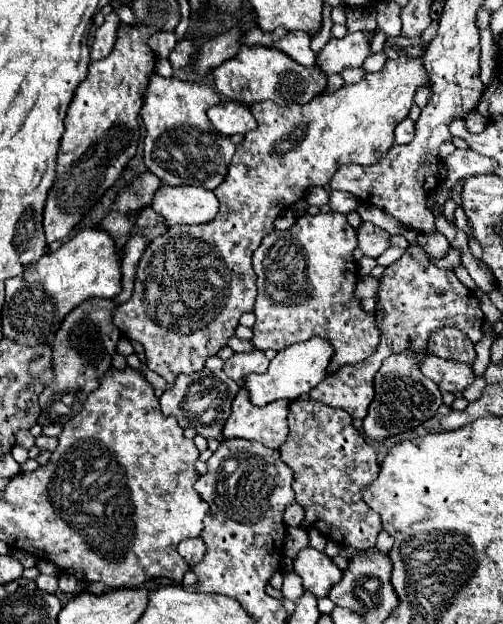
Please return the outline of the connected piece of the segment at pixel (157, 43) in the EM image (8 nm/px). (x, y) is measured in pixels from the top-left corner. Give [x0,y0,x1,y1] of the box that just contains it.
[148,31,176,57]

